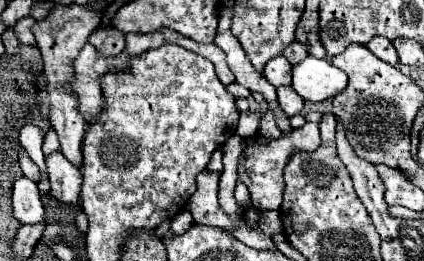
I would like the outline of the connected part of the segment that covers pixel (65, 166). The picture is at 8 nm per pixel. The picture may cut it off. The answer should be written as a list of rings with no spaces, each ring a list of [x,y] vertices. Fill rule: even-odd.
[[[60,151],[52,153],[46,159],[48,175],[50,175],[50,195],[62,203],[78,205],[80,203],[80,187],[82,173],[76,165],[72,165]]]

